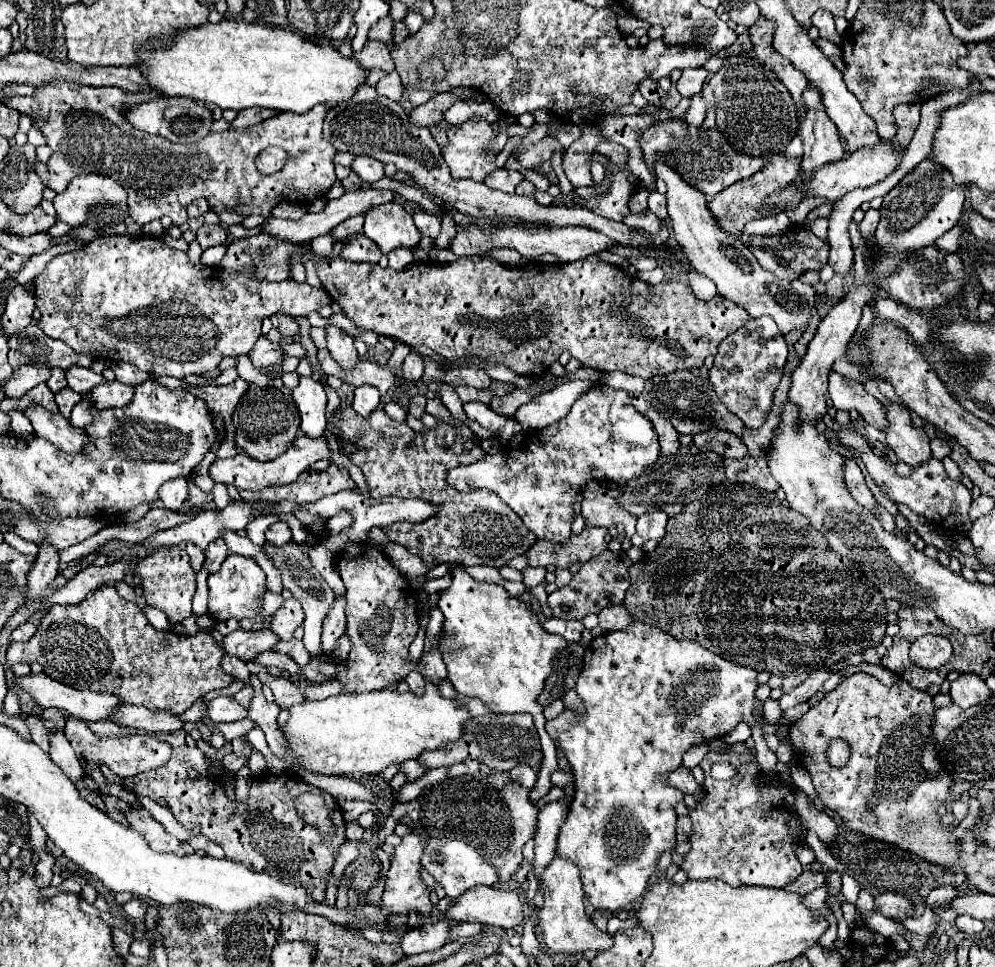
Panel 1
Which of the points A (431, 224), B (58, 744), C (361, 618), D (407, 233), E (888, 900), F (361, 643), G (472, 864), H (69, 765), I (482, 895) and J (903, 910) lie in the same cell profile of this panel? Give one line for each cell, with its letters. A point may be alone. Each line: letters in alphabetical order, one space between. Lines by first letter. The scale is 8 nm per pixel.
A
B H
C F
D
E J
G
I

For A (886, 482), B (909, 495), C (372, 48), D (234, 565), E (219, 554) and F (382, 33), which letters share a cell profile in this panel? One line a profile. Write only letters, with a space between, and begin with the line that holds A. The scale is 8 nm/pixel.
A B
C
D
E
F

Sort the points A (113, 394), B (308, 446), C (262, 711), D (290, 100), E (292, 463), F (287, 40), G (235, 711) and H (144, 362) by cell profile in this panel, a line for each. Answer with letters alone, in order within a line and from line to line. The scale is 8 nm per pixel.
A
B E
C
D F
G
H

